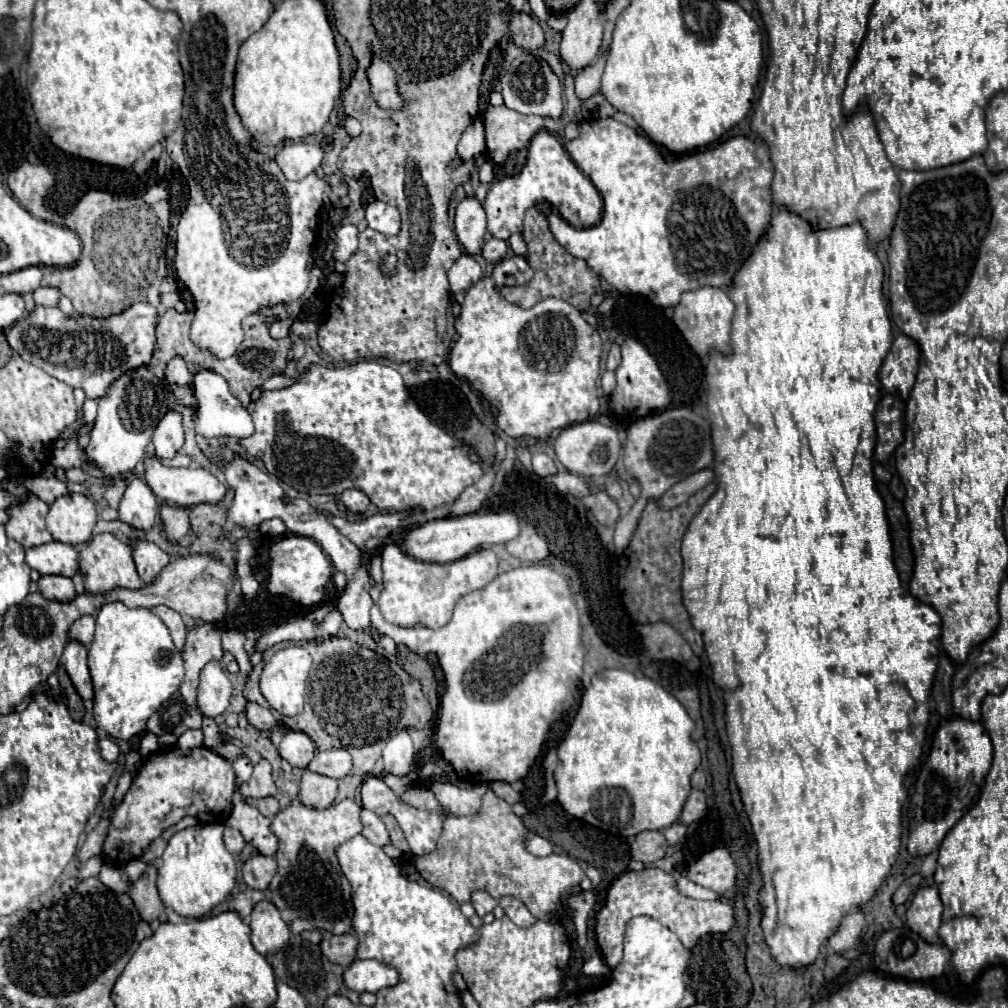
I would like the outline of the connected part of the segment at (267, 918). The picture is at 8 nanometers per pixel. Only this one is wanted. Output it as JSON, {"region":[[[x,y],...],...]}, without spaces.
{"region":[[[262,900],[254,906],[250,928],[252,946],[262,956],[272,956],[280,952],[290,940],[290,930],[282,920],[278,908],[270,900]]]}

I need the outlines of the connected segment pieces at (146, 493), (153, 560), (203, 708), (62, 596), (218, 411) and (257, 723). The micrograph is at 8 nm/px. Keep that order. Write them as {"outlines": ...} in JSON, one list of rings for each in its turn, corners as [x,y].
{"outlines":[[[[134,478],[126,486],[126,492],[122,496],[118,508],[120,520],[136,530],[148,532],[156,522],[156,510],[158,510],[158,500],[148,488],[148,484],[140,478]]],[[[148,540],[134,542],[132,548],[134,548],[134,562],[136,562],[136,570],[140,578],[146,584],[152,584],[154,578],[160,574],[160,570],[170,562],[168,554]]],[[[210,662],[200,674],[198,708],[206,718],[216,718],[226,712],[232,696],[232,684],[218,662]]],[[[40,576],[38,588],[46,600],[70,602],[76,598],[76,590],[74,590],[72,580],[64,578],[64,576]]],[[[200,368],[194,372],[194,386],[196,386],[196,398],[198,398],[196,434],[206,436],[206,438],[216,438],[216,436],[246,438],[254,434],[254,422],[252,422],[250,412],[230,392],[224,376],[218,376],[216,372],[210,372],[208,368]]],[[[254,702],[246,704],[246,714],[248,714],[248,722],[256,730],[274,730],[274,726],[278,724],[278,720],[274,718],[274,714],[268,708],[262,708]]]]}

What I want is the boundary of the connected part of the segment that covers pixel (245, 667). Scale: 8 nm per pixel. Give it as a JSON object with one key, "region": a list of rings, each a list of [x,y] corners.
{"region":[[[234,630],[232,632],[222,632],[224,650],[228,650],[228,652],[232,652],[236,656],[236,660],[240,664],[240,670],[244,674],[250,674],[252,664],[250,664],[250,658],[248,658],[246,650],[244,650],[244,642],[246,642],[246,636],[242,632],[234,632]]]}

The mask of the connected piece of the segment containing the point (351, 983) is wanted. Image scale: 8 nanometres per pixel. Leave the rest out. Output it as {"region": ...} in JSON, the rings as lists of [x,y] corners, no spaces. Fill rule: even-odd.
{"region":[[[354,960],[344,970],[344,986],[356,992],[378,992],[380,988],[394,986],[398,972],[378,960]]]}

